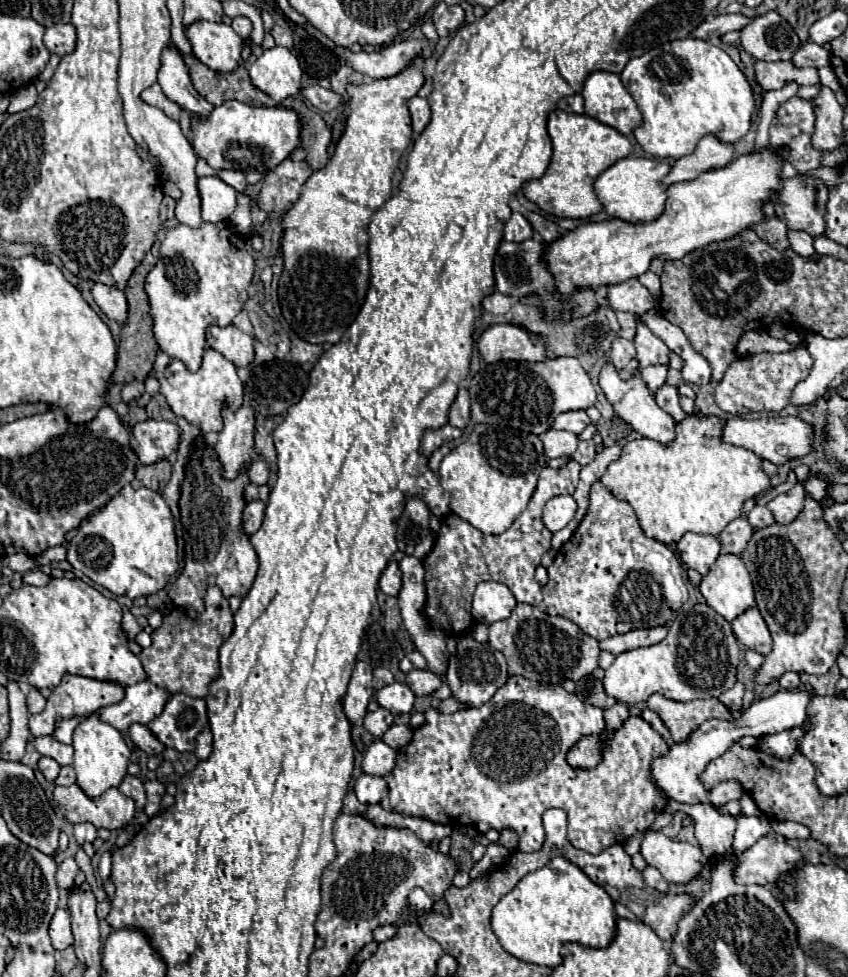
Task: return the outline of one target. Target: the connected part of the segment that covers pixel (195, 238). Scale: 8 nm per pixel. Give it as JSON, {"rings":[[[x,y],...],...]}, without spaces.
{"rings":[[[203,222],[199,228],[179,224],[177,228],[167,230],[163,234],[157,254],[159,262],[145,278],[145,292],[149,296],[155,340],[163,352],[167,352],[171,358],[183,360],[191,372],[195,372],[201,364],[207,326],[211,324],[229,326],[247,300],[247,286],[251,284],[255,264],[247,248],[241,242],[237,244],[237,240],[239,240],[237,234],[223,222],[219,224]]]}

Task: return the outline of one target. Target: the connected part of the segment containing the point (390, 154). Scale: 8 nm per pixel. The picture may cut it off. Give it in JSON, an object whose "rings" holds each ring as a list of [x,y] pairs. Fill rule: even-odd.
{"rings":[[[417,56],[409,62],[399,74],[373,80],[363,84],[347,84],[347,124],[341,140],[335,146],[335,154],[321,170],[313,172],[311,178],[303,184],[299,200],[283,216],[283,260],[285,268],[279,280],[279,302],[285,320],[291,328],[311,344],[337,344],[349,324],[355,320],[361,304],[365,302],[369,288],[369,222],[371,216],[391,198],[391,178],[397,170],[401,154],[413,140],[411,116],[407,100],[417,96],[425,84],[425,58]]]}

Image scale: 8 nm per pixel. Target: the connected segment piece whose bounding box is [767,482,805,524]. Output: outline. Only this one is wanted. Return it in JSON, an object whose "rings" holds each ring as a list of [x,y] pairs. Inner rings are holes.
{"rings":[[[795,484],[787,494],[779,494],[777,498],[769,500],[767,508],[773,512],[775,522],[779,524],[789,524],[793,522],[803,508],[805,502],[805,492],[803,492],[803,484]]]}

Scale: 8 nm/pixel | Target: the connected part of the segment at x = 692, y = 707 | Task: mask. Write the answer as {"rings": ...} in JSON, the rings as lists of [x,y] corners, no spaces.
{"rings":[[[653,694],[649,696],[647,706],[661,716],[673,740],[679,744],[681,740],[689,740],[689,732],[693,732],[693,728],[699,728],[705,720],[711,720],[711,718],[733,720],[731,710],[725,704],[721,704],[717,698],[675,702],[661,694]]]}

